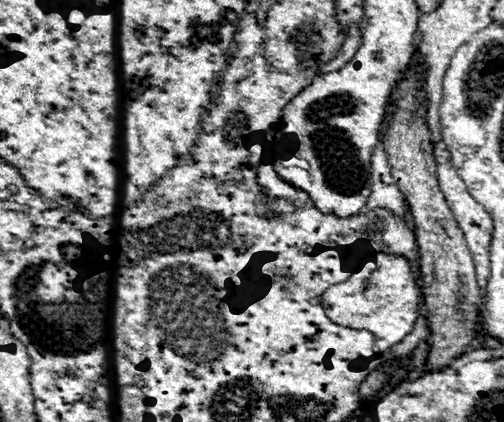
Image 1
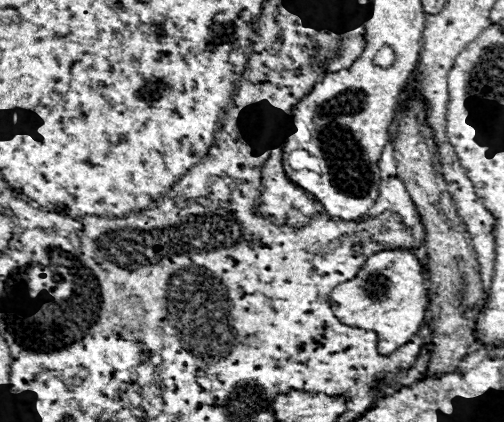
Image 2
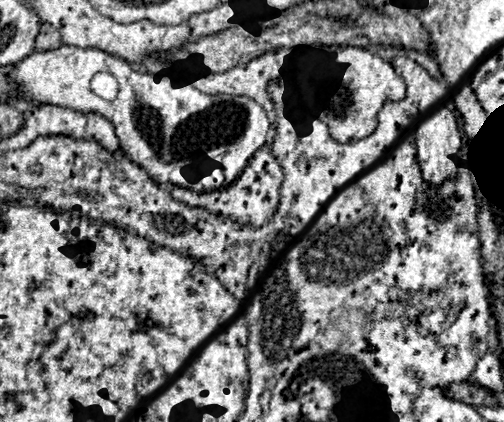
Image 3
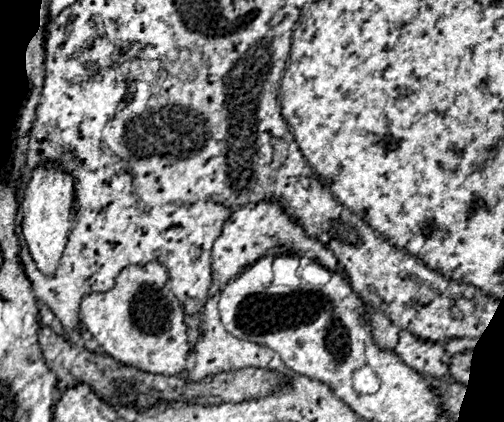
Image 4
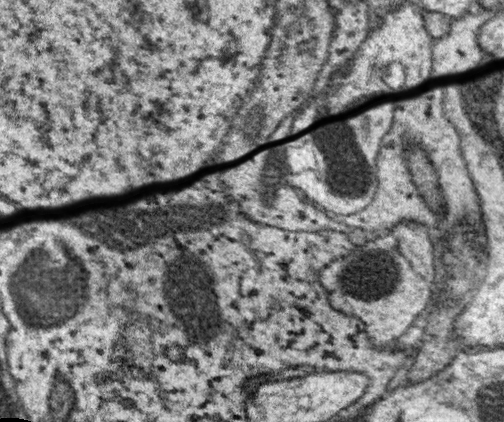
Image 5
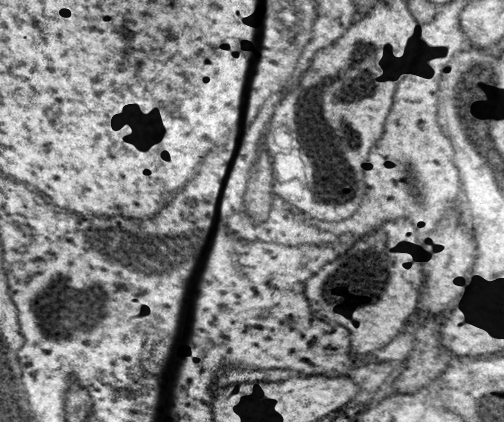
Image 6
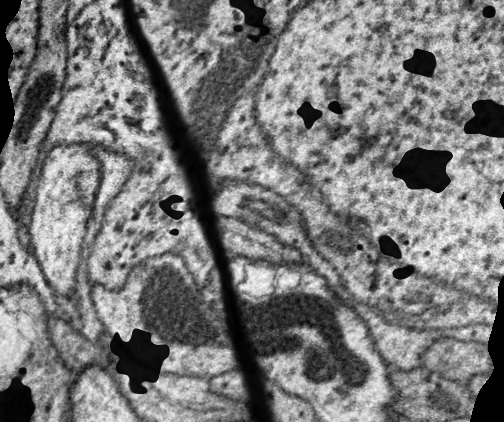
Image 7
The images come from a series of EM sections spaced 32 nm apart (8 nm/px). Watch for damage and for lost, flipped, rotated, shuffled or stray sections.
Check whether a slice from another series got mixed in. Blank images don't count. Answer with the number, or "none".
none

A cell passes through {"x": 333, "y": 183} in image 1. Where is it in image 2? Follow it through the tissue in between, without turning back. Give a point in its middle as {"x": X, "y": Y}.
{"x": 346, "y": 122}

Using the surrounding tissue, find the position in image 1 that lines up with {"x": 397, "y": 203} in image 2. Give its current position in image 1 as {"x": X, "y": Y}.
{"x": 389, "y": 203}

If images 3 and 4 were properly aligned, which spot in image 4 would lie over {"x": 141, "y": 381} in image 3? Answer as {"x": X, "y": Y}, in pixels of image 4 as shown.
{"x": 411, "y": 91}

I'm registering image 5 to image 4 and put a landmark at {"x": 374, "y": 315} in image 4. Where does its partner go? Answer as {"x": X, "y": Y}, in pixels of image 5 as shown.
{"x": 326, "y": 81}

